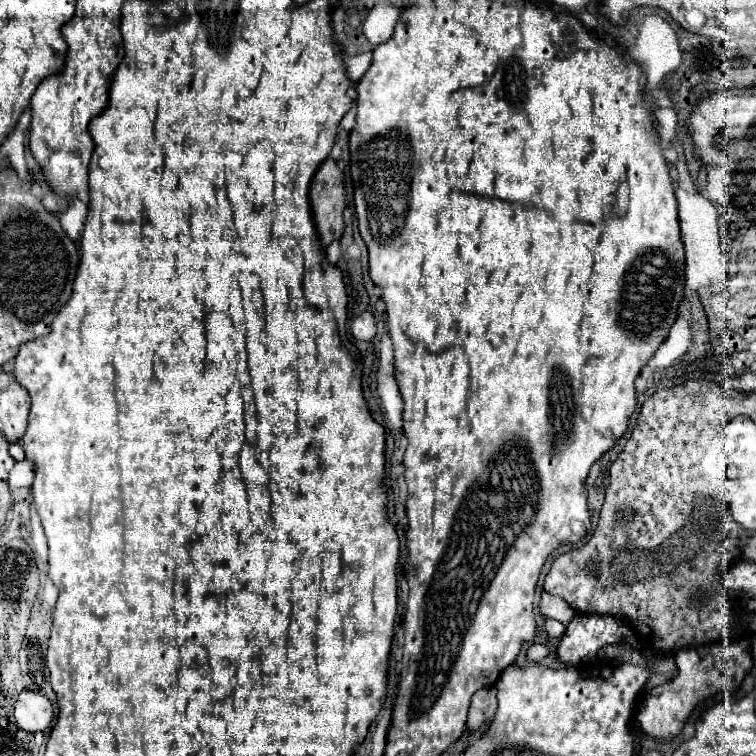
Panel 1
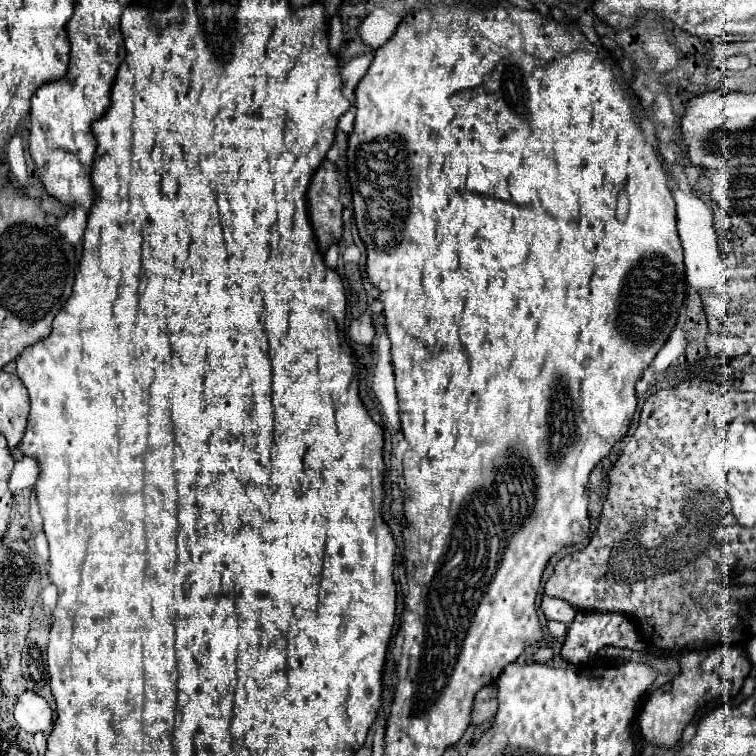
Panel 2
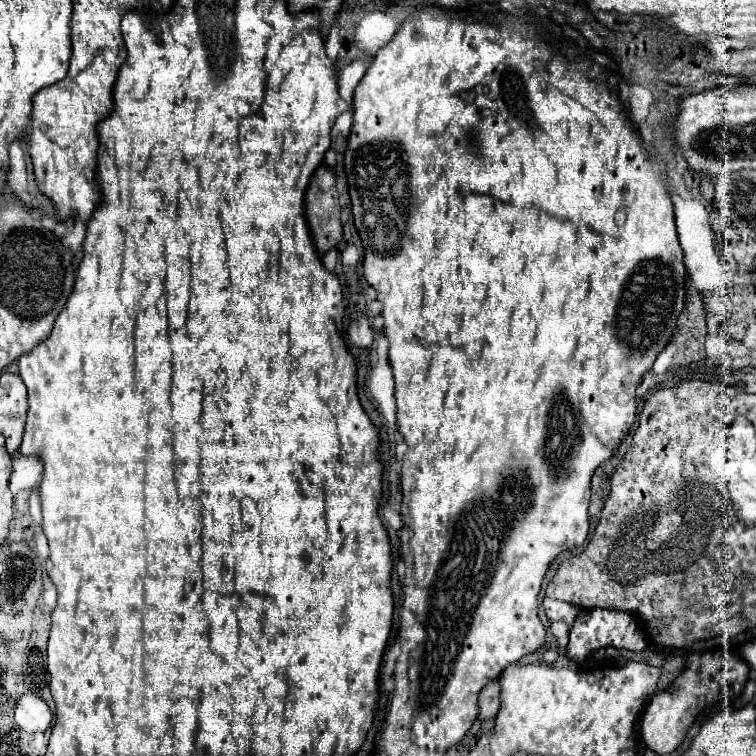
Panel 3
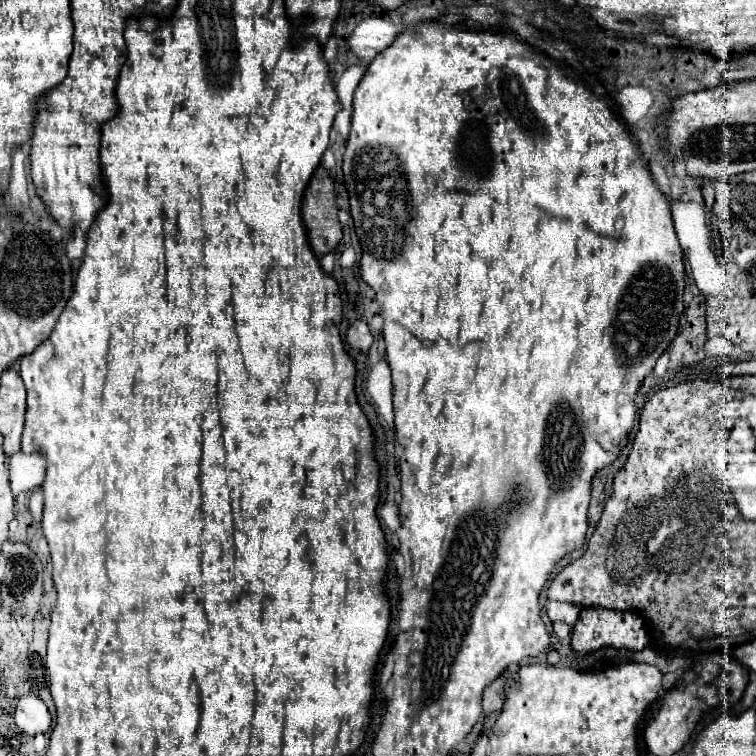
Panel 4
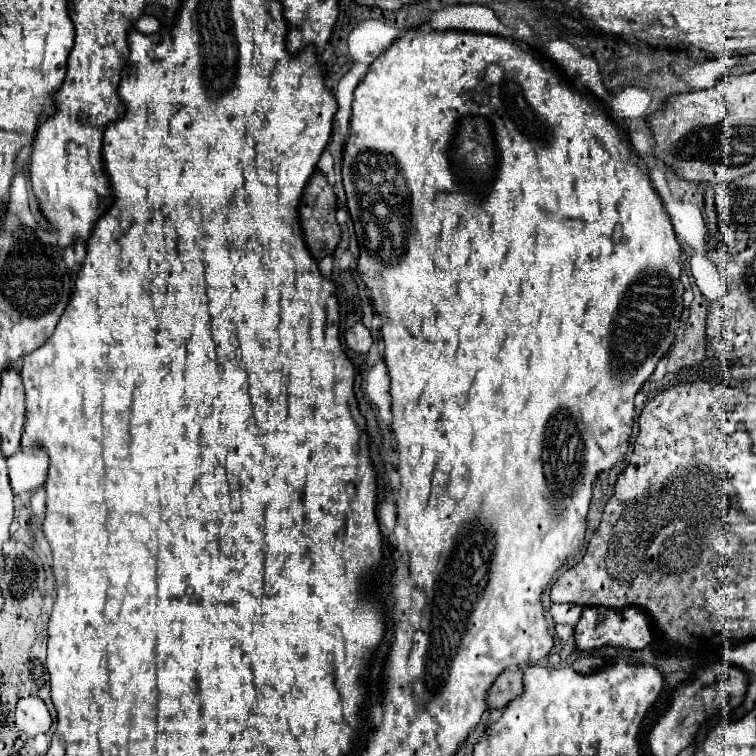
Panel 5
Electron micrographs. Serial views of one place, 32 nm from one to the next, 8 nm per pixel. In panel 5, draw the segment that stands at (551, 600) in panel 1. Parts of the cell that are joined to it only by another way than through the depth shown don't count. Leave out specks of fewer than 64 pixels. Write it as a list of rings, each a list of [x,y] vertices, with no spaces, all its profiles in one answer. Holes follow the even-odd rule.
[[[552,604],[550,614],[552,614],[554,622],[576,626],[576,622],[580,620],[582,608],[580,608],[580,606],[572,606],[572,604]]]

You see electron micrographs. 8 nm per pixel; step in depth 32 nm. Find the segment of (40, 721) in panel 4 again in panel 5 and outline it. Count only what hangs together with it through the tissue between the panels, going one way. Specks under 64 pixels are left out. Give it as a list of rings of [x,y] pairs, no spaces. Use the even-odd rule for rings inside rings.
[[[26,696],[16,706],[16,726],[28,736],[48,732],[52,726],[50,712],[38,696]]]

